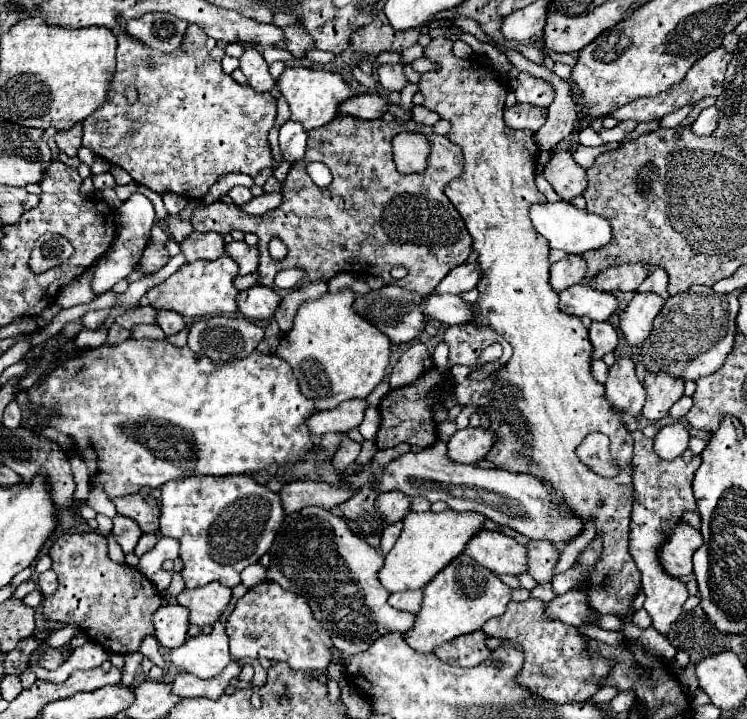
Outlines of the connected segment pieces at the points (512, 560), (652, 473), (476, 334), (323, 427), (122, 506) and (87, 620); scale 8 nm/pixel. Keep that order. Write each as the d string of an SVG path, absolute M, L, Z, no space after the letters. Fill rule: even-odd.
M493 530L473 534L463 554L489 568L493 574L521 574L527 564L525 548L515 538Z
M635 430L631 432L635 440L635 450L633 450L633 486L635 486L635 502L633 502L633 516L631 516L631 542L629 550L631 556L641 570L641 588L645 592L645 604L643 608L649 612L653 628L667 636L671 630L671 624L679 618L683 612L683 602L687 600L687 588L683 582L677 578L671 578L663 572L659 560L657 560L657 550L659 546L667 540L671 522L679 520L685 510L697 510L695 508L695 498L691 490L693 474L701 464L699 456L693 456L693 452L683 452L675 460L661 460L653 452L653 440L645 438L643 432Z
M457 324L457 326L449 326L445 330L443 340L449 347L449 366L455 366L455 364L471 366L473 372L469 374L469 378L483 380L489 374L493 374L495 370L499 370L511 358L511 344L491 328L481 328L481 326L473 326L473 324ZM493 342L503 344L501 360L479 366L477 362L479 362L481 352L487 346L491 346Z
M347 400L333 410L313 412L305 424L315 438L327 432L349 432L361 424L365 408L367 408L365 400Z
M129 494L113 498L113 504L117 506L119 514L133 518L145 534L159 532L159 504L153 496L145 498L141 494Z
M75 532L53 538L49 548L59 588L43 600L45 616L59 616L65 622L79 624L85 634L97 634L95 640L105 650L139 650L143 636L153 634L153 614L163 606L159 590L137 568L115 564L107 556L107 540L97 532Z

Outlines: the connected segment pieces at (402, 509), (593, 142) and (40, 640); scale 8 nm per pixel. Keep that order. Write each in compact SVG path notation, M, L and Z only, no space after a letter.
M383 492L375 500L375 508L387 524L393 524L403 520L405 514L409 512L409 498L403 496L401 492Z
M583 128L583 130L579 132L579 142L581 142L583 146L601 146L601 144L603 144L603 140L599 138L599 134L597 134L593 128Z
M43 630L43 632L37 632L33 638L37 640L37 650L29 656L31 662L35 662L37 666L41 668L47 668L47 670L55 670L59 664L63 664L71 654L73 654L73 648L69 648L69 644L61 646L61 648L53 648L47 644L47 638L49 638L51 630Z

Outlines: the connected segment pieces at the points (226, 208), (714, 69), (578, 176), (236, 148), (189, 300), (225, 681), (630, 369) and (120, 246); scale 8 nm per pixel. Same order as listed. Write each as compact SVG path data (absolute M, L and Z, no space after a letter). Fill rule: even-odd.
M335 118L333 122L325 124L323 128L309 130L307 132L307 152L305 158L295 162L285 178L283 184L283 202L279 208L269 210L265 216L251 216L243 212L237 204L225 204L221 200L213 204L197 204L191 214L191 224L197 232L219 232L227 234L231 230L251 232L259 238L259 252L261 252L261 264L259 264L259 278L257 284L273 288L279 296L287 296L293 290L279 290L273 284L273 278L277 272L287 268L305 268L307 276L295 286L301 288L309 282L329 282L337 272L351 272L351 274L373 274L379 276L385 284L399 284L405 290L417 292L421 296L429 296L435 292L437 284L453 270L457 264L463 264L467 256L471 254L471 236L463 224L461 214L455 210L455 206L449 202L449 198L443 194L443 188L459 178L463 172L463 154L457 144L451 144L447 136L439 136L433 132L431 126L419 124L415 120L407 122L383 122L383 120L357 120L357 118ZM399 132L421 132L425 134L431 144L431 158L429 168L423 174L399 174L393 164L391 156L391 140ZM309 162L323 162L331 174L333 182L327 188L317 188L309 174L307 164ZM273 236L279 236L283 244L287 246L287 256L283 260L275 260L269 256L267 244ZM403 266L407 270L407 276L401 280L391 278L391 268Z
M719 46L717 50L709 52L707 56L703 56L701 60L697 60L689 72L685 74L685 78L679 84L673 84L669 90L653 96L653 98L637 98L617 110L613 110L609 116L615 120L635 120L635 122L649 122L649 120L659 120L665 114L671 114L675 110L679 110L681 106L689 104L689 102L697 102L705 96L719 96L723 92L723 80L725 80L725 72L727 72L727 64L731 62L731 54L725 52L723 46Z
M559 150L553 154L553 158L543 170L543 176L563 200L581 196L587 186L585 170L573 160L567 150Z
M189 24L187 32L183 36L181 48L171 52L171 54L165 54L165 52L159 52L159 50L155 50L151 46L145 46L141 40L135 40L127 32L119 32L117 34L117 70L115 70L115 74L111 78L107 100L103 102L103 106L97 108L91 116L87 116L83 120L83 146L91 148L97 156L109 160L111 164L121 166L123 170L127 170L137 184L143 184L143 186L147 186L147 188L151 188L153 192L159 192L159 194L175 192L179 196L185 196L187 200L203 198L209 192L209 188L225 174L247 174L247 176L255 178L263 168L271 168L273 166L273 158L271 158L271 148L269 148L269 142L267 142L267 134L273 128L273 122L275 122L275 116L277 116L273 96L271 94L253 92L249 86L241 86L229 74L225 74L223 68L221 68L221 62L217 66L217 62L213 62L209 58L209 52L205 48L205 40L207 40L207 34L197 24ZM129 86L135 86L135 90L137 90L137 102L133 102L133 104L129 104L127 96L125 96Z
M225 254L217 260L197 260L193 264L183 264L175 274L171 274L161 284L147 290L147 300L157 310L173 310L181 316L211 316L211 314L233 314L237 310L237 294L233 288L233 278L237 276L237 264Z
M239 662L229 664L229 668L225 668L213 680L197 680L197 676L181 672L181 674L175 676L171 690L179 698L209 698L209 700L217 700L219 696L223 696L223 692L229 686L231 678L239 676L239 672L241 672Z
M621 356L609 368L605 382L605 398L607 402L621 414L639 416L645 404L645 388L635 376L635 364Z
M135 192L131 194L129 200L125 200L117 212L117 236L115 236L115 242L113 246L97 260L97 268L95 268L95 274L93 274L93 290L97 294L103 294L107 290L111 290L119 280L127 278L133 268L137 266L137 262L141 260L141 254L151 238L151 228L155 226L157 222L157 216L155 216L155 208L151 204L149 198L145 198L141 192Z

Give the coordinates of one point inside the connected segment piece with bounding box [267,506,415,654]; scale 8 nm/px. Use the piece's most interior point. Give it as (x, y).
(315, 554)

